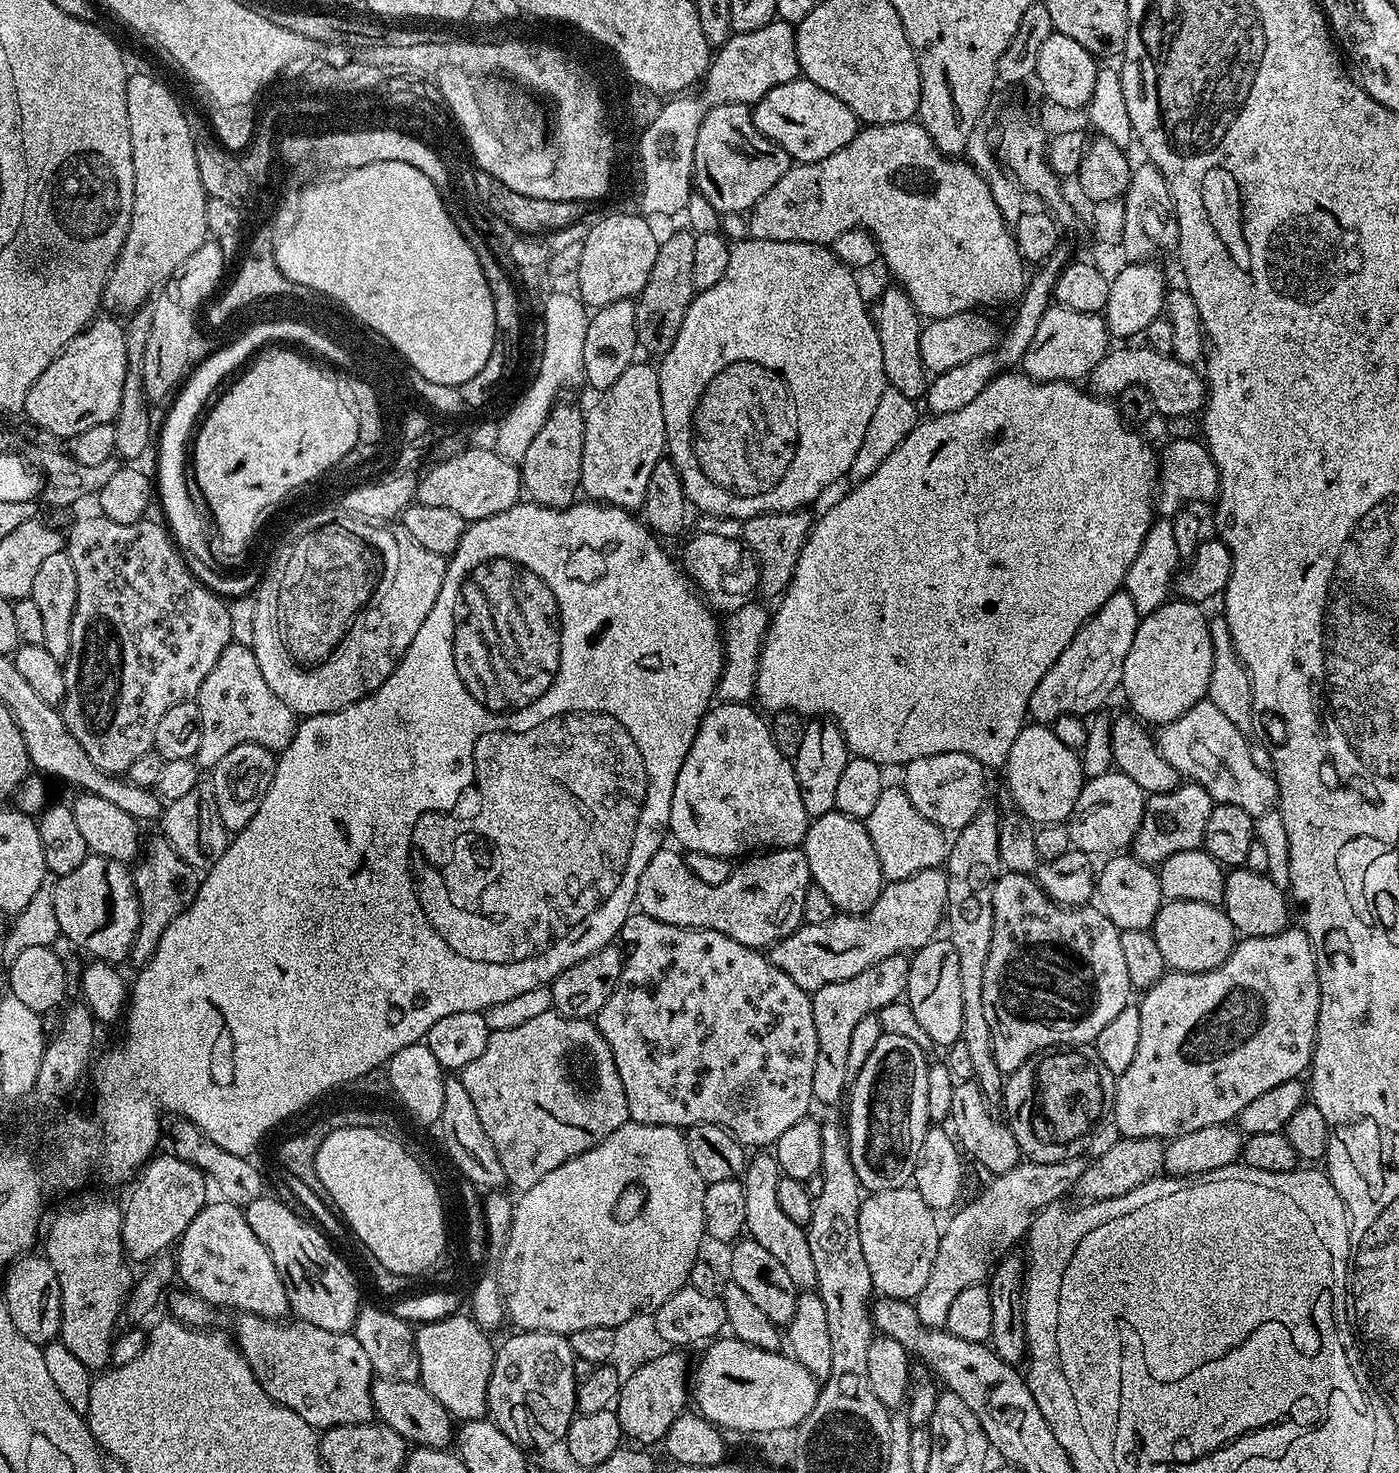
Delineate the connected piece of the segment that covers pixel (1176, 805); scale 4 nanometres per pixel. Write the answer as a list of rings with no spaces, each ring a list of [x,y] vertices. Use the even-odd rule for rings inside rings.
[[[1181,783],[1173,792],[1157,792],[1147,797],[1144,805],[1144,817],[1140,829],[1132,839],[1131,855],[1149,866],[1159,866],[1170,854],[1201,847],[1206,834],[1206,822],[1210,822],[1210,814],[1214,801],[1200,784]]]

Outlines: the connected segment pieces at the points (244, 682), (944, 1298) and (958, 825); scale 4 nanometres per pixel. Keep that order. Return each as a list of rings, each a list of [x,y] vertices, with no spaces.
[[[233,642],[222,650],[218,662],[214,662],[214,670],[206,674],[206,682],[196,691],[194,702],[202,722],[202,738],[194,760],[201,769],[213,769],[230,750],[243,743],[256,743],[279,754],[296,733],[296,713],[266,686],[266,678],[262,678],[262,670],[258,670],[258,658],[246,644]]]
[[[1080,1158],[1053,1164],[1021,1162],[1015,1164],[1010,1170],[993,1175],[989,1179],[992,1181],[969,1204],[961,1203],[947,1217],[949,1218],[948,1224],[946,1220],[943,1225],[938,1242],[938,1254],[934,1257],[933,1268],[930,1269],[930,1278],[926,1286],[922,1286],[922,1290],[914,1301],[918,1322],[922,1322],[924,1328],[943,1329],[946,1318],[950,1315],[950,1305],[954,1303],[954,1298],[958,1298],[962,1290],[975,1284],[984,1284],[989,1279],[993,1267],[1013,1251],[1012,1244],[1018,1243],[1019,1240],[1021,1243],[1027,1237],[1028,1229],[1031,1228],[1032,1220],[1037,1212],[1044,1205],[1059,1201],[1064,1198],[1060,1196],[1066,1195],[1067,1192],[1071,1193],[1075,1189],[1078,1178],[1082,1178],[1084,1166],[1085,1161]]]
[[[951,750],[933,756],[919,756],[903,765],[902,787],[910,802],[914,802],[914,810],[918,810],[918,814],[955,834],[985,807],[984,768],[985,765],[974,757]]]

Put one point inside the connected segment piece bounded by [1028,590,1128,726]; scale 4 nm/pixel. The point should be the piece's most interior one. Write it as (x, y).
(1089, 669)

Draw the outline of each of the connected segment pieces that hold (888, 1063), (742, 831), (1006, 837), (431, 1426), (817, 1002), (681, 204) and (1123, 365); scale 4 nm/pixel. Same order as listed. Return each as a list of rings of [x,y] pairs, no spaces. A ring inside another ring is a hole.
[[[885,1032],[870,1051],[861,1072],[851,1081],[846,1096],[846,1133],[861,1189],[869,1193],[894,1190],[912,1180],[922,1138],[930,1127],[926,1114],[929,1063],[929,1057],[910,1038]]]
[[[717,703],[709,708],[698,726],[698,734],[694,734],[694,742],[674,782],[674,798],[668,823],[671,835],[676,835],[675,843],[681,849],[725,858],[740,858],[757,850],[803,845],[810,817],[806,814],[806,806],[802,806],[802,794],[796,781],[793,761],[783,756],[778,746],[774,746],[769,721],[763,720],[759,716],[761,713],[752,707],[751,703]]]
[[[1009,810],[1001,815],[1000,833],[998,834],[998,850],[1000,862],[1005,869],[1013,872],[1034,873],[1034,879],[1057,904],[1065,906],[1084,906],[1094,896],[1094,868],[1088,865],[1089,853],[1069,850],[1062,858],[1040,860],[1036,854],[1034,825],[1018,811]],[[1036,864],[1038,865],[1036,868]],[[1036,868],[1036,872],[1034,871]]]
[[[373,1379],[372,1410],[379,1423],[389,1424],[409,1445],[447,1449],[454,1440],[454,1418],[419,1382]]]
[[[901,954],[882,958],[874,966],[846,978],[842,982],[830,982],[822,990],[811,993],[814,1010],[814,1030],[818,1034],[818,1058],[814,1062],[813,1101],[819,1104],[836,1104],[845,1099],[850,1078],[846,1074],[846,1057],[849,1054],[850,1037],[862,1018],[879,1013],[887,1004],[901,999],[908,987],[908,966],[910,960]]]
[[[779,18],[771,20],[766,26],[762,26],[758,30],[750,30],[749,32],[737,32],[728,37],[728,41],[722,45],[722,47],[713,55],[712,62],[708,66],[707,72],[704,73],[702,77],[702,85],[704,84],[704,89],[701,90],[697,96],[688,96],[692,94],[680,94],[669,102],[661,103],[660,110],[658,112],[658,118],[655,118],[654,122],[648,126],[648,128],[643,129],[639,133],[640,135],[640,168],[644,171],[644,189],[640,192],[640,204],[645,208],[643,211],[647,215],[652,214],[670,214],[679,213],[681,209],[685,207],[688,201],[688,197],[693,195],[694,192],[694,169],[692,163],[694,162],[694,146],[696,145],[696,139],[698,138],[698,130],[702,126],[702,118],[706,118],[709,108],[716,108],[720,104],[746,104],[749,106],[756,105],[760,99],[764,97],[766,93],[770,90],[774,90],[774,86],[782,86],[786,82],[797,79],[801,75],[800,63],[798,62],[798,50],[796,49],[796,30],[793,25],[788,24],[784,20]]]
[[[1141,346],[1141,348],[1116,348],[1113,347],[1094,366],[1094,370],[1086,377],[1086,384],[1095,395],[1101,398],[1118,398],[1128,388],[1141,388],[1150,394],[1152,407],[1157,413],[1160,412],[1164,418],[1173,416],[1196,416],[1206,403],[1206,380],[1203,375],[1196,373],[1197,369],[1191,364],[1184,364],[1175,356],[1166,352],[1156,352],[1153,348]]]

